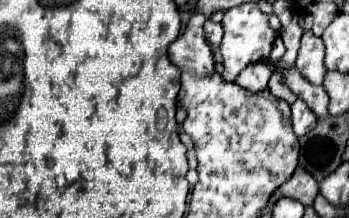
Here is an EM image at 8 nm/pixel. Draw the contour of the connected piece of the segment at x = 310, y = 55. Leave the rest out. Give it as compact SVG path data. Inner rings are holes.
M310 30L304 32L302 44L298 50L296 58L296 68L300 74L312 82L312 84L322 84L326 68L324 68L324 42L322 38L316 38Z

